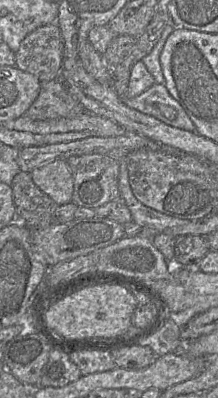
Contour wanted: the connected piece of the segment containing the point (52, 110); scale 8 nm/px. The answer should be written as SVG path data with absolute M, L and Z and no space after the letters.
M59 79L41 82L38 97L24 114L34 120L73 118L85 113L80 102Z

